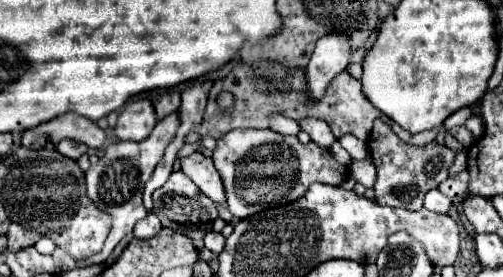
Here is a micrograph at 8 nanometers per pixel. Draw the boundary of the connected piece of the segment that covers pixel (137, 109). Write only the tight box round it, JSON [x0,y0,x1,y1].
[113,99,157,141]

